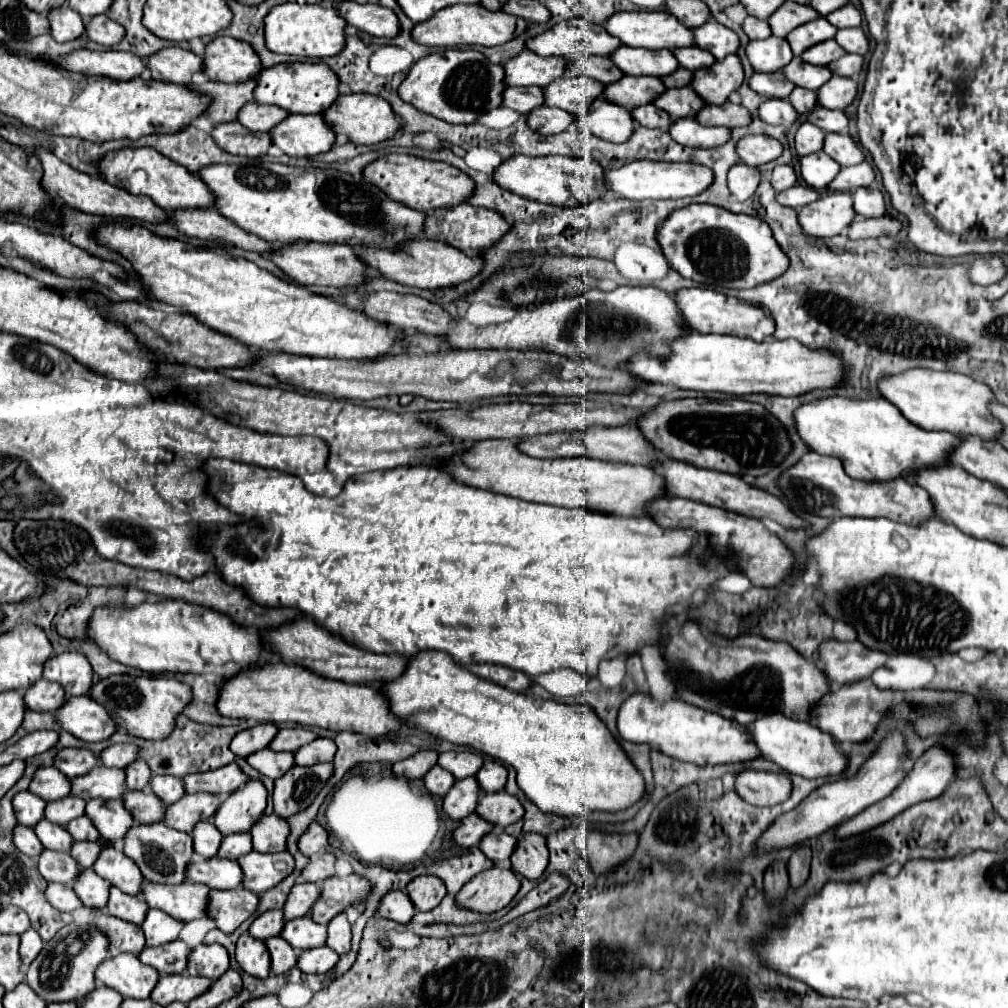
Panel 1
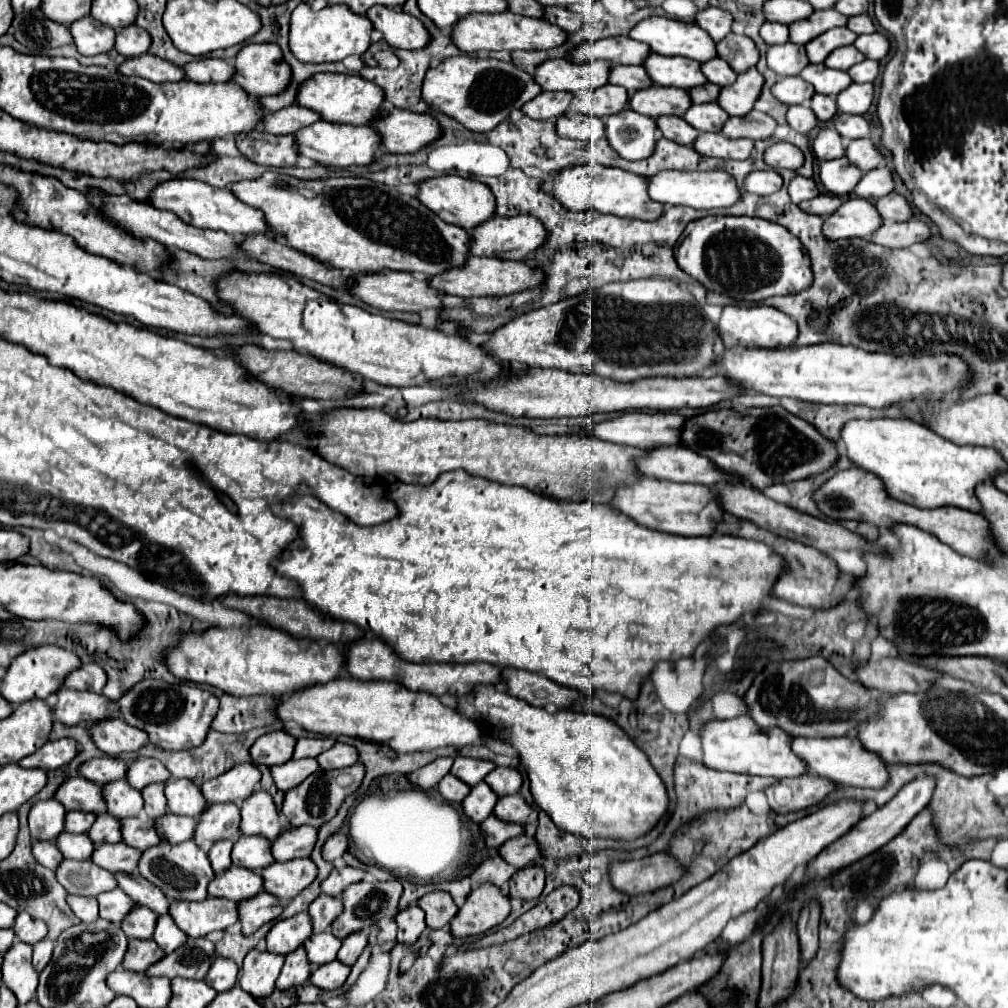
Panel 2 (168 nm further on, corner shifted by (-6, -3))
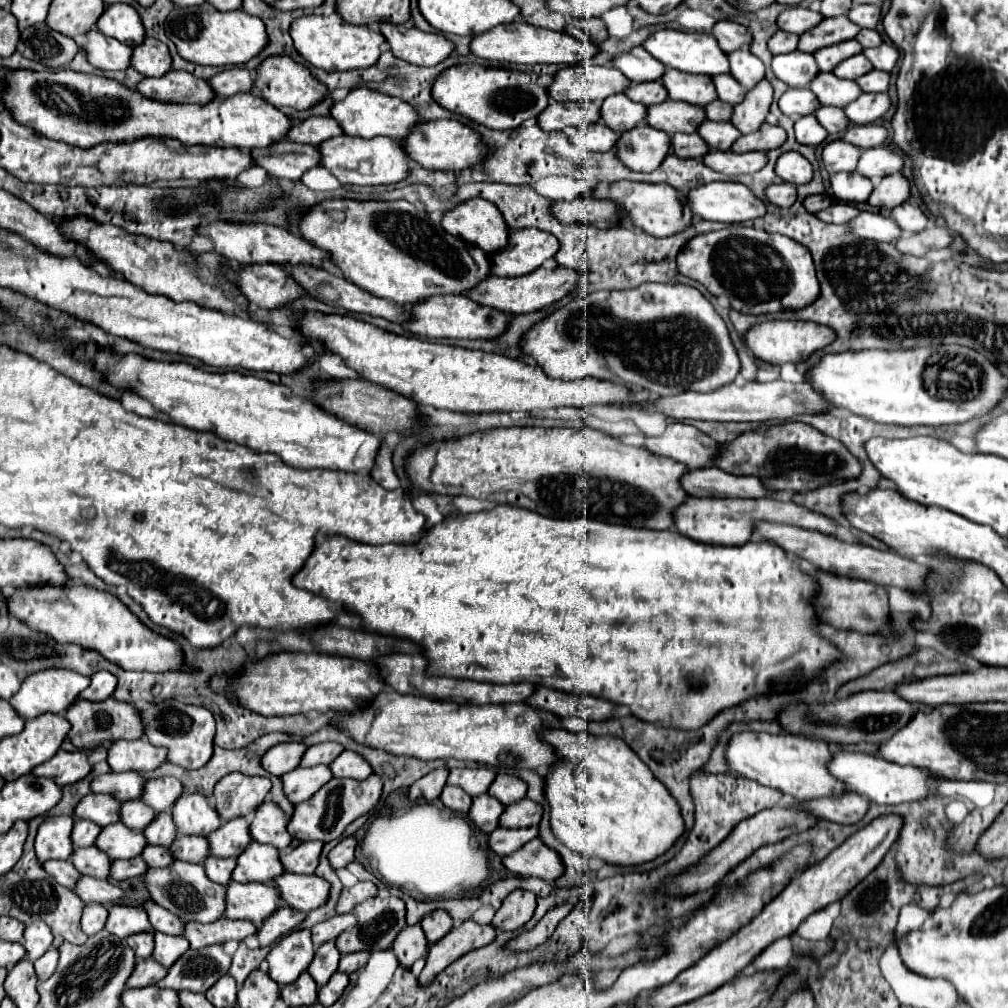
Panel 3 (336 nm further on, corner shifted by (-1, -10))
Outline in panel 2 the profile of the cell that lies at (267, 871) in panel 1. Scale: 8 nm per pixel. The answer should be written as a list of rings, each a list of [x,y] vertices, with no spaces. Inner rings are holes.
[[[310,858],[274,862],[262,870],[264,890],[280,898],[284,904],[292,902],[304,888],[308,888],[318,876],[318,868]]]

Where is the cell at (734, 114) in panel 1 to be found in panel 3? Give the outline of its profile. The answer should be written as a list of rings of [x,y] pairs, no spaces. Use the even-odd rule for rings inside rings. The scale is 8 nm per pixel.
[[[761,125],[759,131],[749,133],[749,135],[741,135],[733,145],[731,151],[735,153],[747,153],[747,151],[771,151],[783,145],[785,141],[785,131],[781,127],[775,125]]]

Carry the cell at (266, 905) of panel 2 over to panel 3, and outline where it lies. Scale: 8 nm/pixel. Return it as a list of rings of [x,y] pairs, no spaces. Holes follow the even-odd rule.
[[[281,905],[271,917],[267,917],[259,927],[257,927],[257,939],[259,945],[271,945],[273,941],[277,941],[279,937],[287,935],[289,931],[295,929],[295,925],[299,925],[305,919],[305,913],[291,909],[287,905]]]

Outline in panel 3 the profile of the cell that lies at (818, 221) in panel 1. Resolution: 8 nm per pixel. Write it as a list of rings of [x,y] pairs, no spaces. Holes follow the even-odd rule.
[[[861,211],[849,223],[849,233],[869,241],[895,241],[901,237],[901,229],[891,221],[891,217],[883,217],[881,213]]]

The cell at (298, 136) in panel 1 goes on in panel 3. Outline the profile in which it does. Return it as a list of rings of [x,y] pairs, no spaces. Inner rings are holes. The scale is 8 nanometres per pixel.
[[[337,135],[317,145],[317,149],[321,153],[321,165],[327,167],[343,185],[391,185],[391,183],[399,183],[409,173],[409,157],[401,149],[399,141],[391,137],[359,139],[349,135]],[[361,161],[371,163],[371,175],[359,173]]]

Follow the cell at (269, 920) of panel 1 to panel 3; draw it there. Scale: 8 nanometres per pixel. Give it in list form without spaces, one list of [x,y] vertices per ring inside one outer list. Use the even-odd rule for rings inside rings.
[[[297,929],[279,939],[267,955],[269,963],[269,977],[275,979],[279,985],[293,983],[301,971],[307,969],[309,961],[313,959],[315,947],[311,943],[309,929]]]

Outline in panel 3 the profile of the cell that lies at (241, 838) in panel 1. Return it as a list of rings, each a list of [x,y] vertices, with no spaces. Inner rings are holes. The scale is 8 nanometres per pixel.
[[[251,841],[245,847],[245,851],[237,857],[237,867],[233,869],[233,879],[239,883],[249,883],[249,881],[271,883],[273,877],[283,873],[277,857],[279,857],[279,853],[271,845]]]

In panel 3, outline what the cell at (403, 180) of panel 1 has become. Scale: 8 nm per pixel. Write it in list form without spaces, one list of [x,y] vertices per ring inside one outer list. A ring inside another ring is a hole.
[[[481,197],[467,199],[443,213],[441,225],[447,233],[481,247],[485,253],[495,253],[507,243],[507,225],[499,209]]]

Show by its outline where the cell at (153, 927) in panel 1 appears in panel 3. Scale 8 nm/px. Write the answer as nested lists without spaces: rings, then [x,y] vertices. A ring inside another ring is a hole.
[[[155,933],[155,949],[153,959],[165,965],[167,969],[189,949],[189,941],[185,941],[183,935],[167,935],[167,933]]]

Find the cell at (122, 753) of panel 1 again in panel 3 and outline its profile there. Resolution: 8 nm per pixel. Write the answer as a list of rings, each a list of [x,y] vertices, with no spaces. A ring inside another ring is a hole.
[[[161,777],[145,781],[141,791],[141,801],[145,801],[155,811],[171,811],[173,801],[183,793],[183,785],[175,777]]]

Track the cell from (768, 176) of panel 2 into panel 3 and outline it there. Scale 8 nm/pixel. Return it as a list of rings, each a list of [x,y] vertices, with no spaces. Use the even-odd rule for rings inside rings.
[[[771,183],[771,185],[765,187],[765,197],[773,205],[789,207],[797,199],[795,185],[791,185],[791,183]]]

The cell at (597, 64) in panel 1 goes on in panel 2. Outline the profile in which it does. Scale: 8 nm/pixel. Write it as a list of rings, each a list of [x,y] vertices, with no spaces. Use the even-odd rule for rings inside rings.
[[[614,66],[610,70],[610,82],[624,86],[628,90],[628,94],[634,94],[634,92],[654,84],[654,82],[650,82],[650,76],[646,74],[646,70],[642,66]]]

